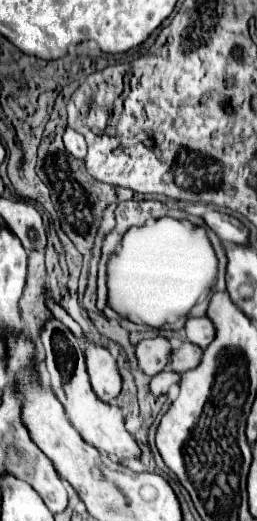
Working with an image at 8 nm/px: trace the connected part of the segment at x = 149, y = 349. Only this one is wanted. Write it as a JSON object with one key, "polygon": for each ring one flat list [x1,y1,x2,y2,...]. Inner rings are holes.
{"polygon":[[162,336,138,342,136,350,134,350,138,368,148,376,156,376,160,370,164,370,168,366,168,350,172,350,172,348,170,348,168,340]]}

